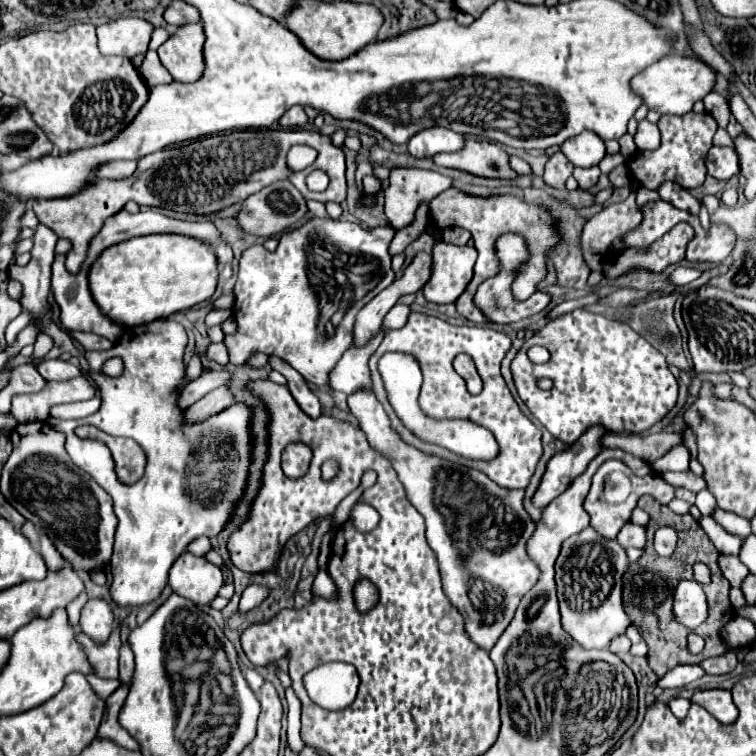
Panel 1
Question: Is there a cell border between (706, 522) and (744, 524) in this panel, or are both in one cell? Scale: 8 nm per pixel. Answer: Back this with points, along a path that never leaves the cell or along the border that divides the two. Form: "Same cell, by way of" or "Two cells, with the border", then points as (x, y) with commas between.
Two cells, with the border (712, 516), (724, 529), (726, 529), (728, 533), (739, 535), (745, 538)

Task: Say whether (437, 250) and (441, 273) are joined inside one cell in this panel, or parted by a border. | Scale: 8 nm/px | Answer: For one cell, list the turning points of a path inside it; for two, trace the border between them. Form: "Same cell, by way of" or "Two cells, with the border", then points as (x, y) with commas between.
Same cell, by way of (440, 262)

